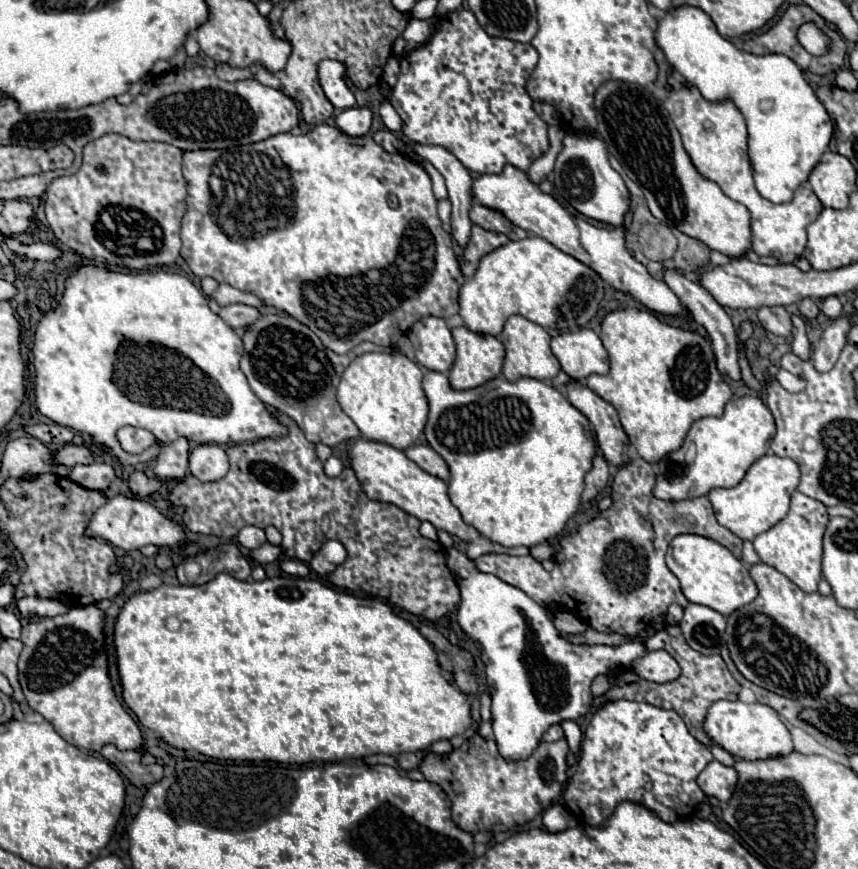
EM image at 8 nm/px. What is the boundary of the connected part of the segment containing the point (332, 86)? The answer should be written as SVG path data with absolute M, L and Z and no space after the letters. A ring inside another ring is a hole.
M322 60L318 64L320 86L326 98L336 106L356 106L354 94L346 84L346 66L338 60Z

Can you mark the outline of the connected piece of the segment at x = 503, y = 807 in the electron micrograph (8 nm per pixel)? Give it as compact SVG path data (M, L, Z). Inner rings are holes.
M474 734L462 744L462 748L452 750L446 758L428 754L420 770L430 782L440 784L450 796L452 818L460 828L472 834L486 830L508 832L524 826L550 804L560 800L568 782L568 752L568 742L562 738L552 744L542 742L534 756L526 762L510 762L498 754L494 740Z

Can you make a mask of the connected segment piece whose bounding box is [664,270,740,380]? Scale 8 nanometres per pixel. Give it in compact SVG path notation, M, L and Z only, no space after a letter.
M666 270L664 272L664 282L678 296L678 300L684 304L684 308L688 308L688 312L694 316L694 320L706 328L706 332L708 332L708 336L712 340L712 348L714 348L714 354L716 354L720 374L728 376L732 380L740 380L740 366L738 366L738 352L736 352L736 330L732 326L730 316L724 312L724 308L700 284L690 282L688 278L684 278L676 270Z

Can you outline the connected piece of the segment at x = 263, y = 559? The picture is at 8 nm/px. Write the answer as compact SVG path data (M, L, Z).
M264 544L264 546L260 546L260 548L254 548L254 550L250 550L250 558L252 560L256 560L258 564L268 564L268 562L274 562L274 560L278 560L280 558L280 548L278 546L274 546L274 544Z

